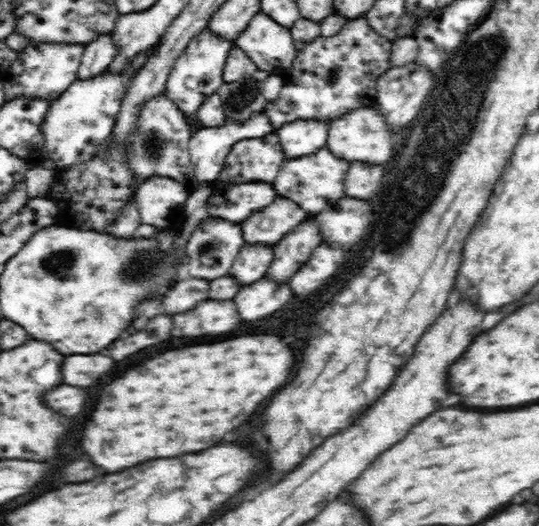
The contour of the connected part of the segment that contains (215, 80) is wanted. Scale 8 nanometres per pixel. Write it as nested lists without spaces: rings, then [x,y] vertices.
[[[205,29],[199,32],[184,49],[184,52],[176,59],[175,66],[165,83],[165,93],[179,110],[188,118],[196,116],[198,107],[211,95],[216,94],[223,85],[223,68],[227,57],[230,55],[233,41],[216,36],[213,32]]]

